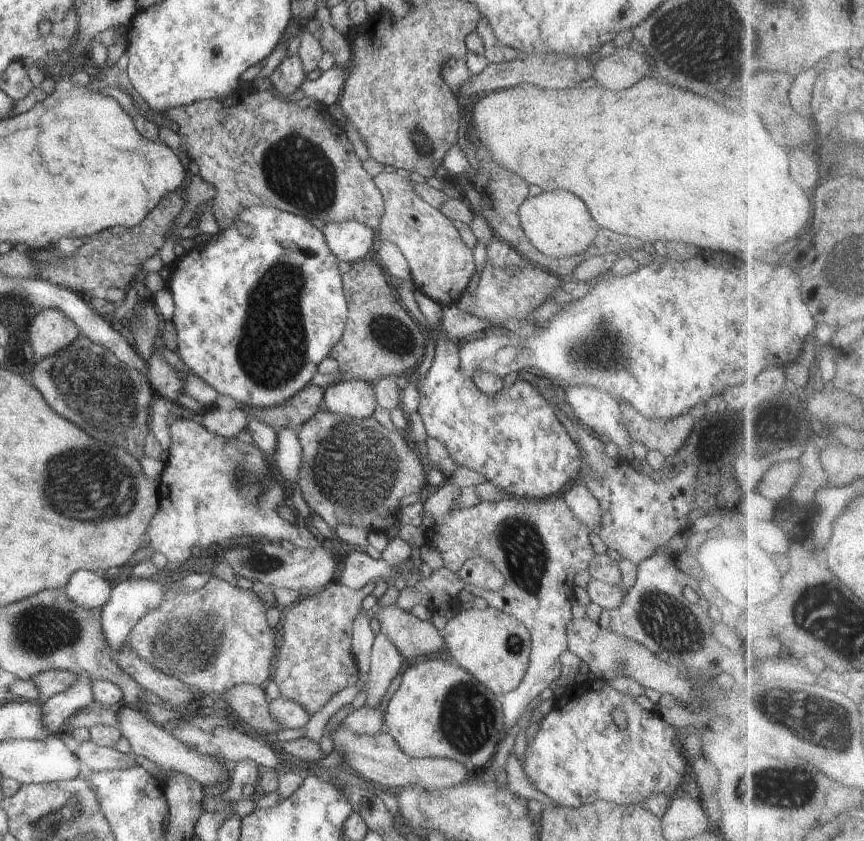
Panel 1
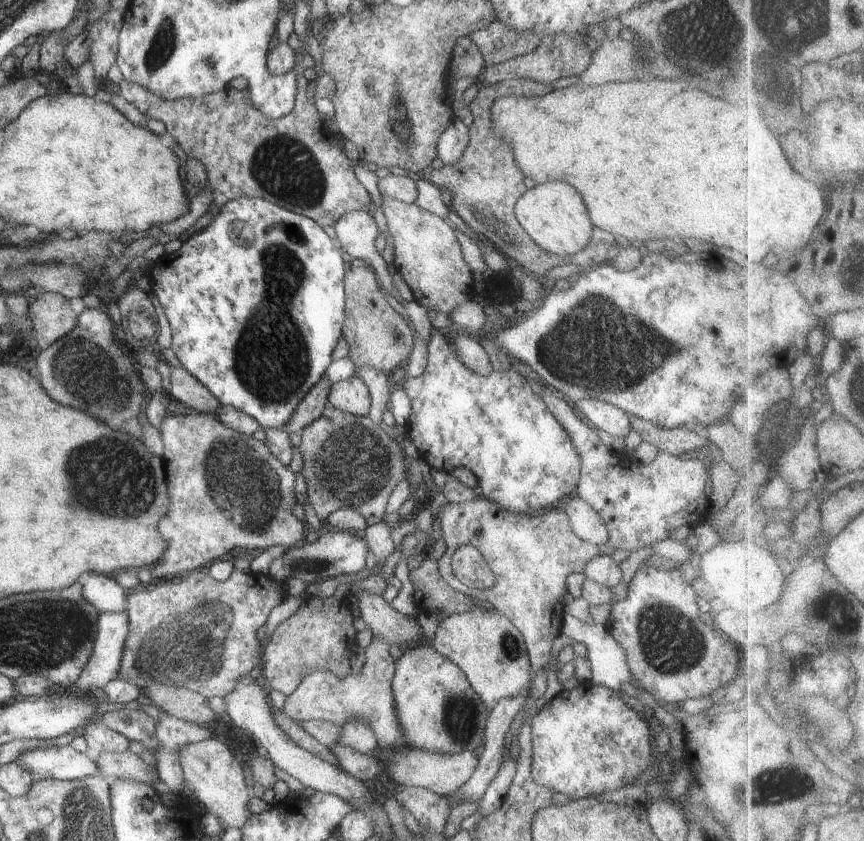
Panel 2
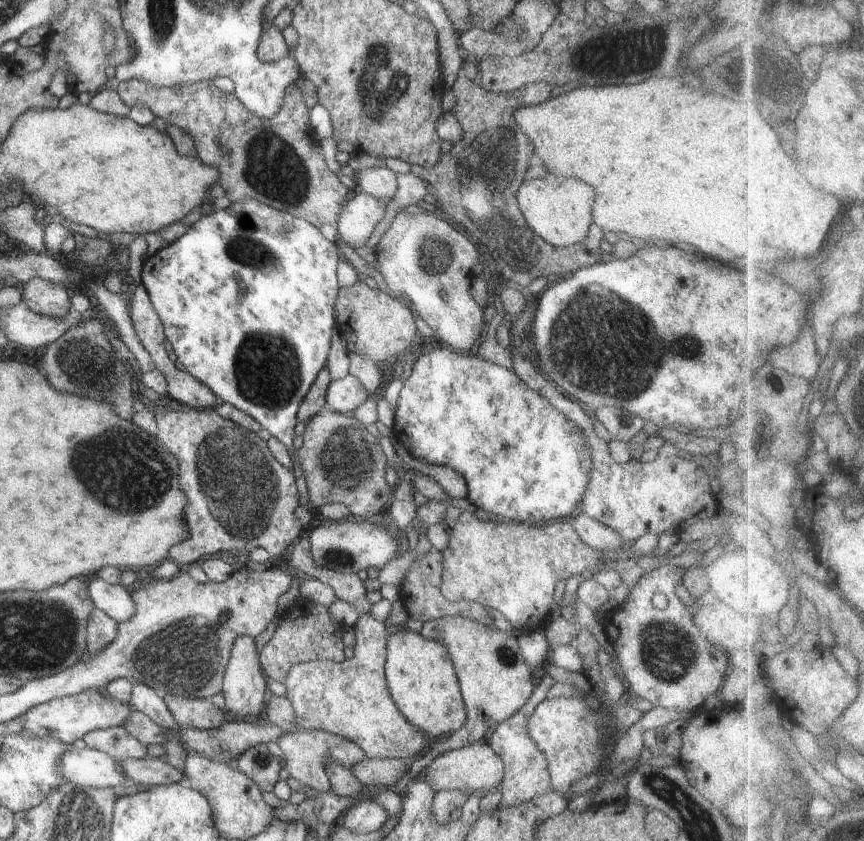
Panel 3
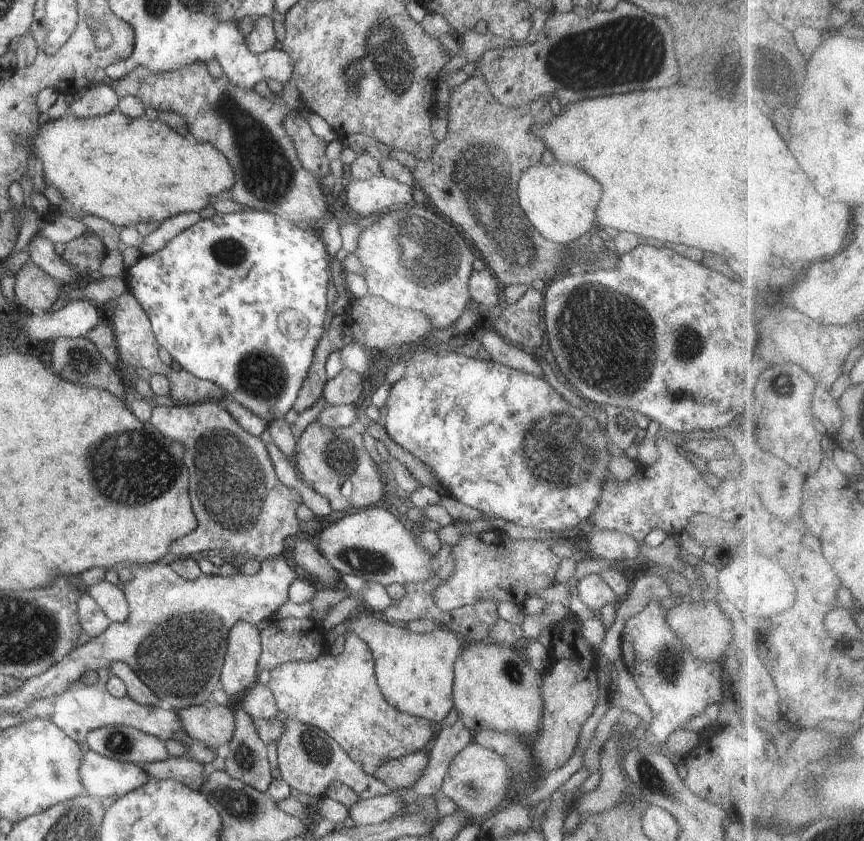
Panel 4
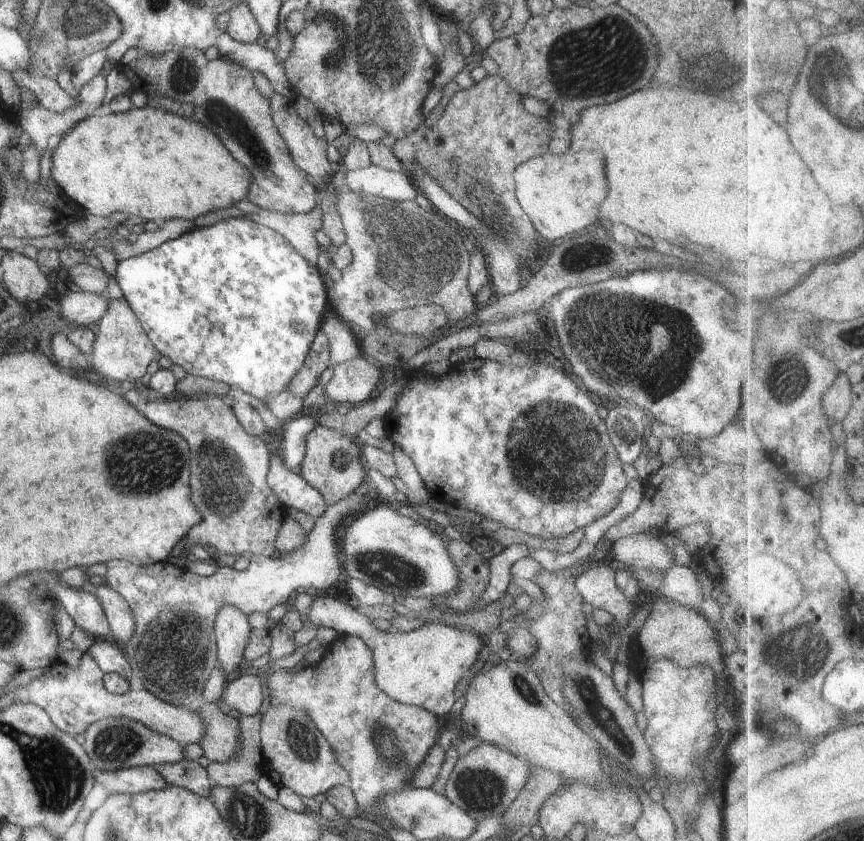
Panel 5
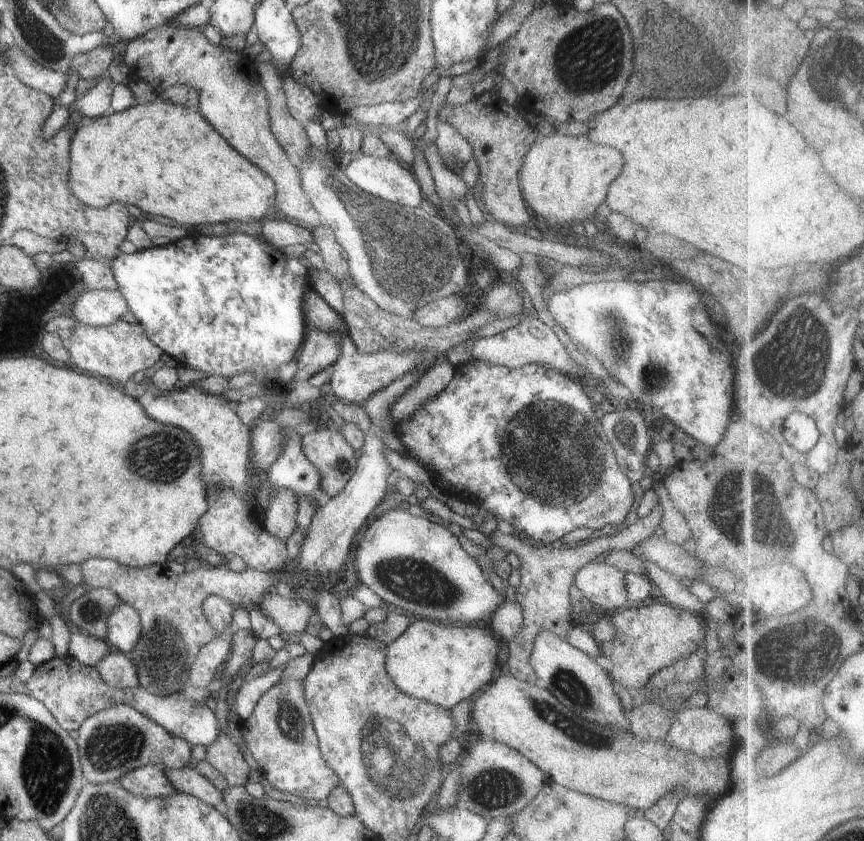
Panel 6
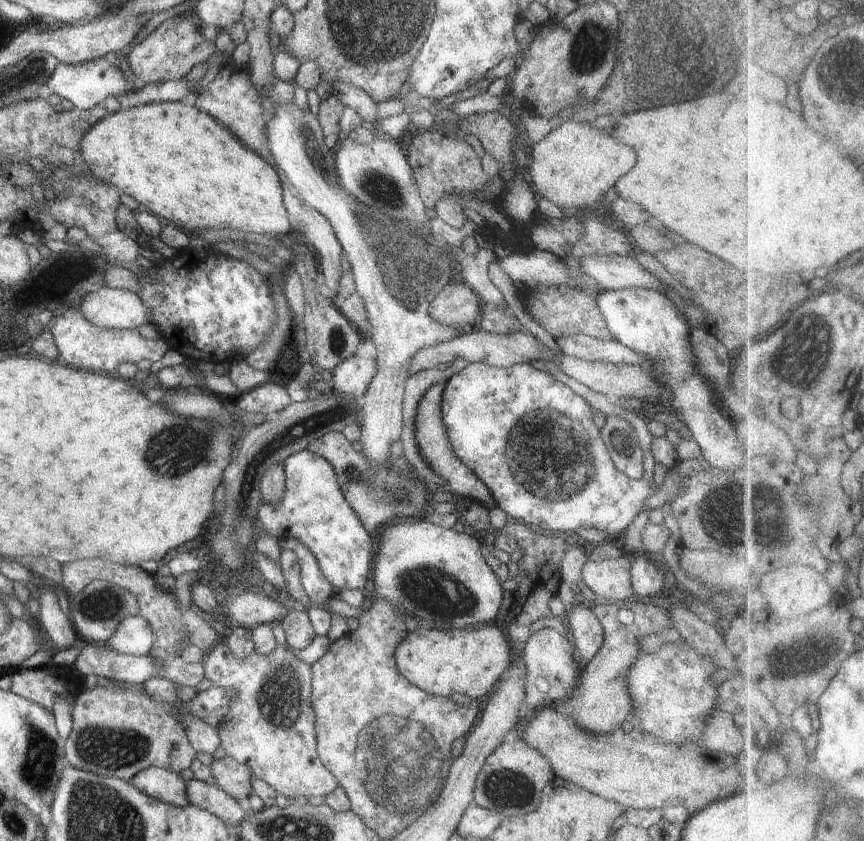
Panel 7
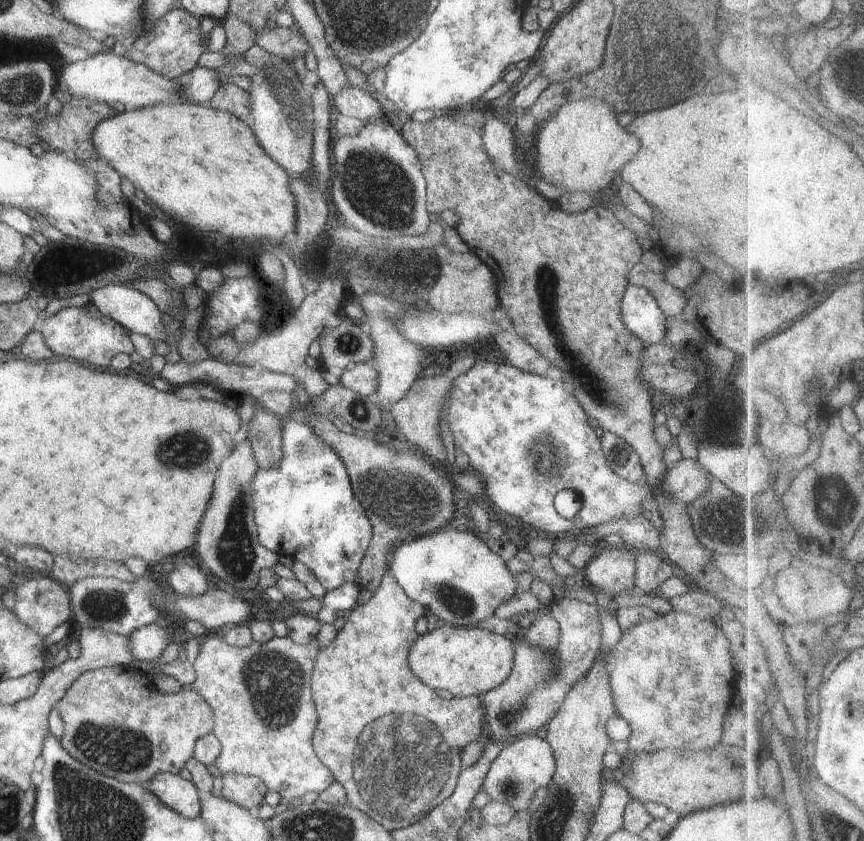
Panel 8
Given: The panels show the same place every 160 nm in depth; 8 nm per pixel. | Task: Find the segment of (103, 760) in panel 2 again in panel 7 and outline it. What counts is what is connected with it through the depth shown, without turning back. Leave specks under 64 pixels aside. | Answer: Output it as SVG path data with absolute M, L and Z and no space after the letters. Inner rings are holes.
M192 777L185 782L187 797L190 803L209 810L226 824L238 824L247 817L234 797L227 795L217 785L211 785Z

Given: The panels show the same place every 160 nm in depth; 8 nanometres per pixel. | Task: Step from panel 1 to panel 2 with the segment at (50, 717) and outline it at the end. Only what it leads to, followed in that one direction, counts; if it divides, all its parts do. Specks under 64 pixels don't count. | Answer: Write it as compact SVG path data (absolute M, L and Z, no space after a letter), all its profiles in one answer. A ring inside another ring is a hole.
M127 611L119 613L101 612L97 618L97 633L93 642L93 653L88 664L83 668L82 674L76 679L76 682L67 688L72 694L93 696L91 690L103 688L111 680L117 678L119 668L121 667L121 656L123 655L125 640L129 633L129 620Z

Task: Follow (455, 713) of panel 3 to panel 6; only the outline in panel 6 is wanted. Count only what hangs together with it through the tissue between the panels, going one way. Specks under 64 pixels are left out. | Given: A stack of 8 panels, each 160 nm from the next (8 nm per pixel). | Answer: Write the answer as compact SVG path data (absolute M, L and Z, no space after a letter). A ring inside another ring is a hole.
M274 589L268 595L261 597L257 608L272 618L283 630L282 635L286 637L306 631L316 613L316 607L310 600L287 599ZM415 618L404 633L386 647L385 667L394 686L405 695L451 709L461 700L471 700L492 681L499 638L486 624L452 624Z

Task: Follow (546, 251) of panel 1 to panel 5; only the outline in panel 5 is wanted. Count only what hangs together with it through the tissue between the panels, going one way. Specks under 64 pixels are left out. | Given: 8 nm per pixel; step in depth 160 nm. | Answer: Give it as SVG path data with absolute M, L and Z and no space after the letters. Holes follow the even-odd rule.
M548 152L518 165L514 178L516 198L520 206L548 245L552 246L568 236L590 231L598 225L600 221L598 206L608 196L609 190L606 174L604 174L604 158L598 152L572 152L572 154L560 155Z

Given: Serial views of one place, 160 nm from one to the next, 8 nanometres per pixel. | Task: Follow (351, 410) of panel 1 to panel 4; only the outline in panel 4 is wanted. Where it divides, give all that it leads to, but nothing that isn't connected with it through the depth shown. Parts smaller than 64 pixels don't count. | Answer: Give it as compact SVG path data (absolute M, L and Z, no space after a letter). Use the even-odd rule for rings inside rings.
M346 368L338 376L328 379L323 388L324 400L331 405L351 405L360 398L364 390L363 377Z

